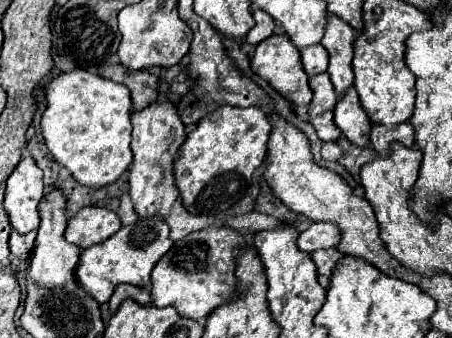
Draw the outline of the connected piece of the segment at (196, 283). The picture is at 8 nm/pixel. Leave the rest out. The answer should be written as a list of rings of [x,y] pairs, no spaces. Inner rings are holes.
[[[232,228],[198,230],[178,240],[152,272],[152,304],[158,308],[174,306],[184,318],[204,320],[218,306],[234,302],[238,296],[236,252],[244,244],[246,238]]]

